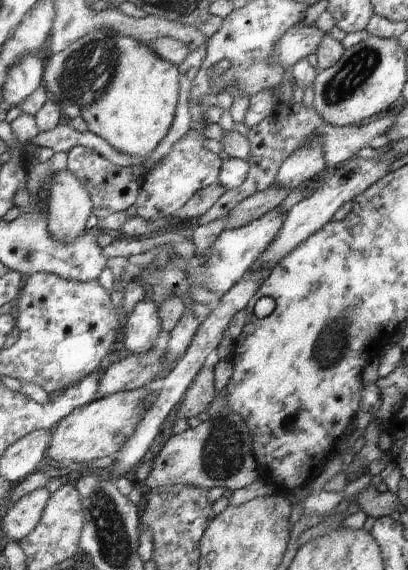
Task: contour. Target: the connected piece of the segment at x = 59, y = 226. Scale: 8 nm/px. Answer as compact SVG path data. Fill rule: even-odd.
M62 170L52 178L48 212L50 228L60 242L84 236L94 208L92 194L72 170Z

